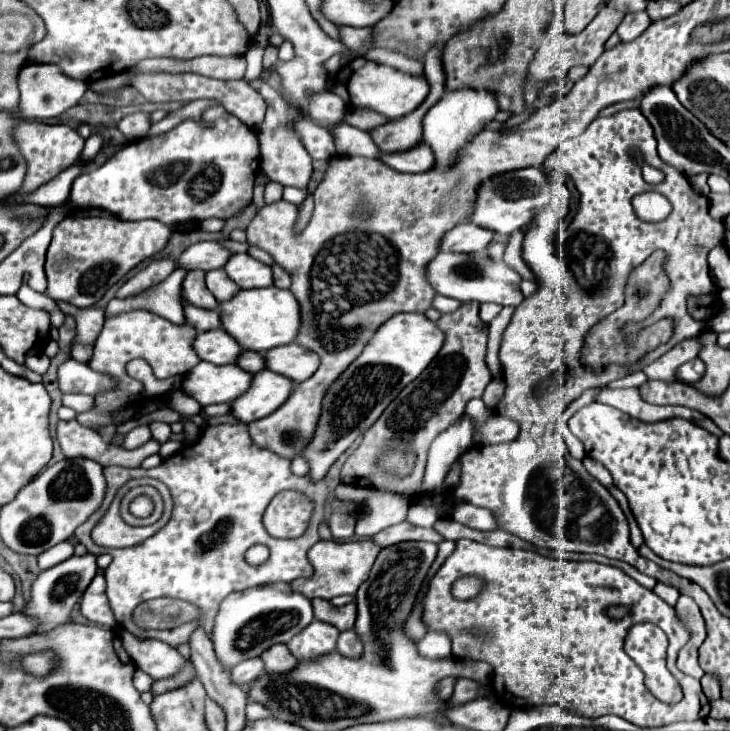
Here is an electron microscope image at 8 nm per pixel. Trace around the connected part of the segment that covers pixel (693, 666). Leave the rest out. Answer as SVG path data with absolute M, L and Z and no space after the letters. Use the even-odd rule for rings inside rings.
M684 646L680 652L678 652L678 660L676 660L676 664L678 664L678 670L680 672L684 672L684 674L688 674L688 676L692 676L692 678L696 678L696 680L700 680L702 676L704 676L704 670L698 666L698 648L700 646Z

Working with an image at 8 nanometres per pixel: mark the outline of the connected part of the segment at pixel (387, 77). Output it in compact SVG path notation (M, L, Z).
M350 62L348 70L350 76L344 82L336 82L334 92L340 94L350 108L368 108L394 120L416 110L428 94L428 84L424 78L410 76L392 66L384 66L376 62Z

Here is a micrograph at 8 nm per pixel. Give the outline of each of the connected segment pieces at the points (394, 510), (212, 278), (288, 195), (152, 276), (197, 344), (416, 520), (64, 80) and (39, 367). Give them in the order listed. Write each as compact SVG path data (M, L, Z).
M338 484L334 490L336 498L356 500L370 508L370 516L362 518L356 524L358 536L374 536L380 530L398 524L398 500L406 500L404 494L392 494L392 492L380 492L372 488L358 488L352 484Z
M210 270L206 272L206 286L212 290L212 294L216 296L218 302L228 300L230 296L234 296L240 286L236 282L232 282L224 270Z
M284 187L283 199L292 204L302 204L307 196L307 191L295 187Z
M158 258L158 260L152 260L150 266L146 266L144 270L140 270L136 276L132 276L120 290L116 296L132 296L136 292L142 292L142 290L148 290L150 286L162 282L172 270L174 270L176 262L172 258Z
M224 328L200 332L194 340L194 350L200 360L212 358L212 360L204 360L212 364L234 364L242 352L238 342L230 334L226 334Z
M415 504L410 507L406 519L416 526L434 526L434 522L438 518L440 518L440 514L432 506Z
M26 64L18 74L18 90L20 90L20 102L16 111L18 116L26 120L43 121L44 118L56 118L68 108L76 106L82 100L84 92L88 90L88 84L82 80L68 78L58 70L58 66L52 64Z
M36 354L36 356L28 356L26 358L26 366L38 374L44 374L50 366L50 358L46 354Z

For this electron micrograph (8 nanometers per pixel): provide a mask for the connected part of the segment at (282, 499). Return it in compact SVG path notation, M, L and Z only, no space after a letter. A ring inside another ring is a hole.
M282 492L274 496L264 514L266 530L276 538L298 538L306 530L312 514L312 502L300 492Z

